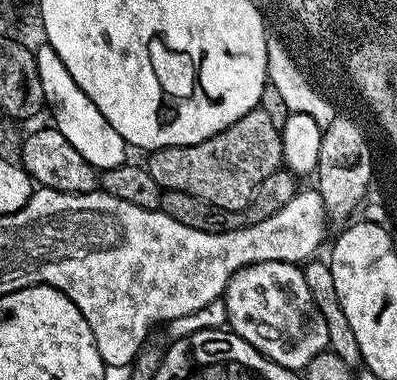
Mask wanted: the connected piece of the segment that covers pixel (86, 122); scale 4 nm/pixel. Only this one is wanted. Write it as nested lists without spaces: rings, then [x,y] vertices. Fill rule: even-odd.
[[[42,44],[40,48],[35,49],[35,54],[45,103],[50,107],[50,112],[52,108],[54,127],[97,171],[114,169],[124,164],[125,140],[118,134],[118,130],[106,121],[105,115],[98,110],[94,102],[87,98],[82,88],[74,82],[74,78],[70,77],[70,72],[66,70],[57,52],[47,44]]]

